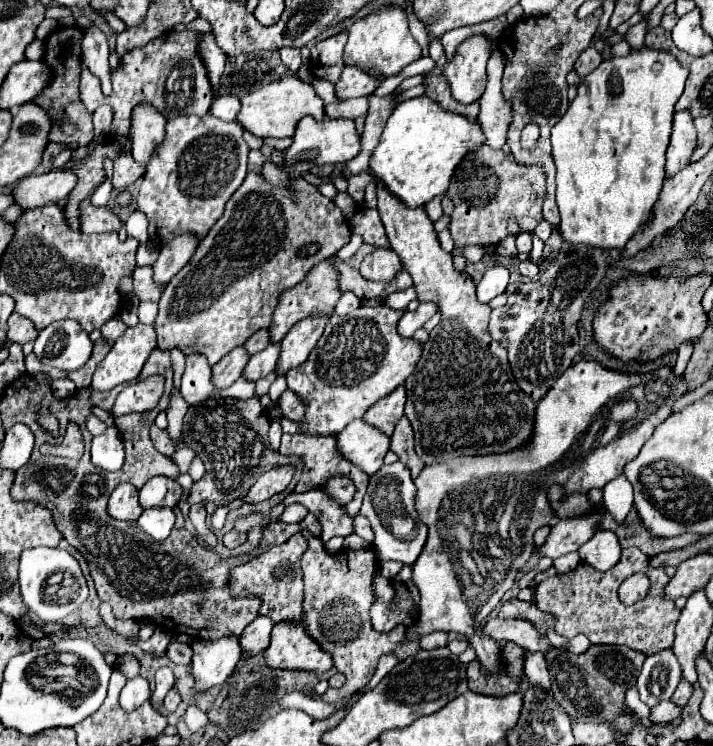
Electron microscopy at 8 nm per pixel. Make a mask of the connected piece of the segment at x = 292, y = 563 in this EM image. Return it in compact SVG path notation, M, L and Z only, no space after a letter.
M298 532L294 534L288 542L280 546L272 546L258 558L234 566L228 576L228 586L230 586L230 596L232 598L242 598L242 596L258 596L262 600L262 606L258 610L260 616L270 616L274 624L278 622L304 622L304 610L302 610L302 600L304 600L304 582L300 574L300 558L304 550L308 548L306 538Z

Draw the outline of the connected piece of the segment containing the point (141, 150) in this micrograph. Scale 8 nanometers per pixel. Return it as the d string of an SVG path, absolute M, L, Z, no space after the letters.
M148 104L136 106L136 110L132 110L132 126L128 132L128 142L130 142L130 150L136 162L146 164L154 152L154 148L164 140L164 126L166 126L166 118Z

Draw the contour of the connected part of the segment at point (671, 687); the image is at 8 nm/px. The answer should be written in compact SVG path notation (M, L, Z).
M662 650L646 658L636 688L640 692L640 700L646 706L656 706L662 700L670 700L680 680L680 664L676 662L674 652Z

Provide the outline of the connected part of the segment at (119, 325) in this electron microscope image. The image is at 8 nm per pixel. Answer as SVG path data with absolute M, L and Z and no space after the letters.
M116 315L106 324L101 327L101 334L108 340L116 341L127 329L126 325L122 322L120 315Z

